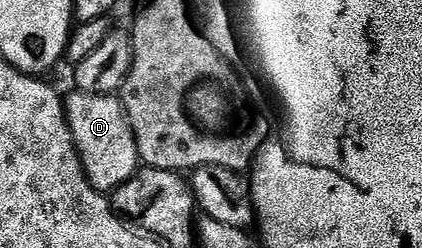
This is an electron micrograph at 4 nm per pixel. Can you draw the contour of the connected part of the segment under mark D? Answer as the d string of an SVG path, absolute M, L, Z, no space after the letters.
M74 92L64 102L66 122L74 137L74 146L87 167L93 168L102 162L102 166L110 175L107 178L93 179L94 189L99 192L113 192L135 175L139 165L138 145L130 124L126 121L126 111L121 101L108 94L84 94Z

